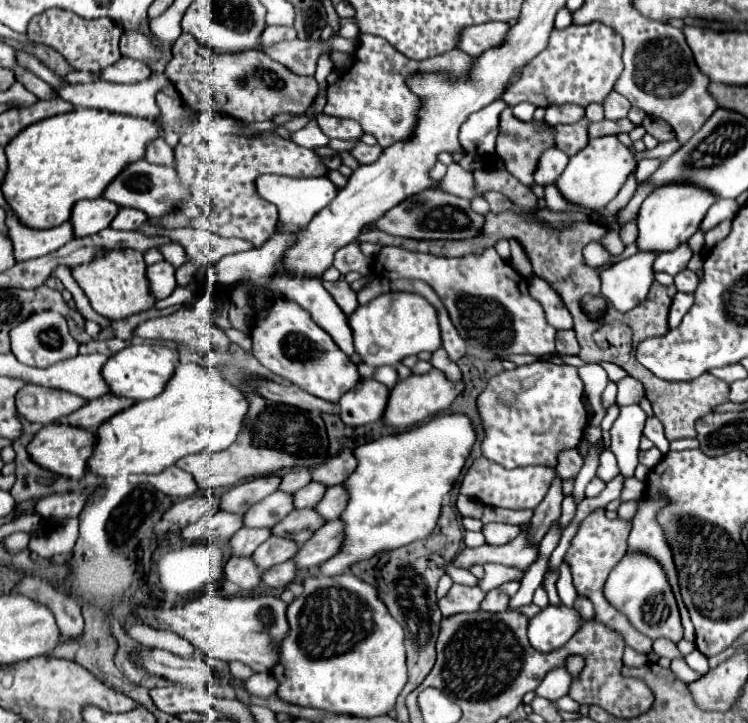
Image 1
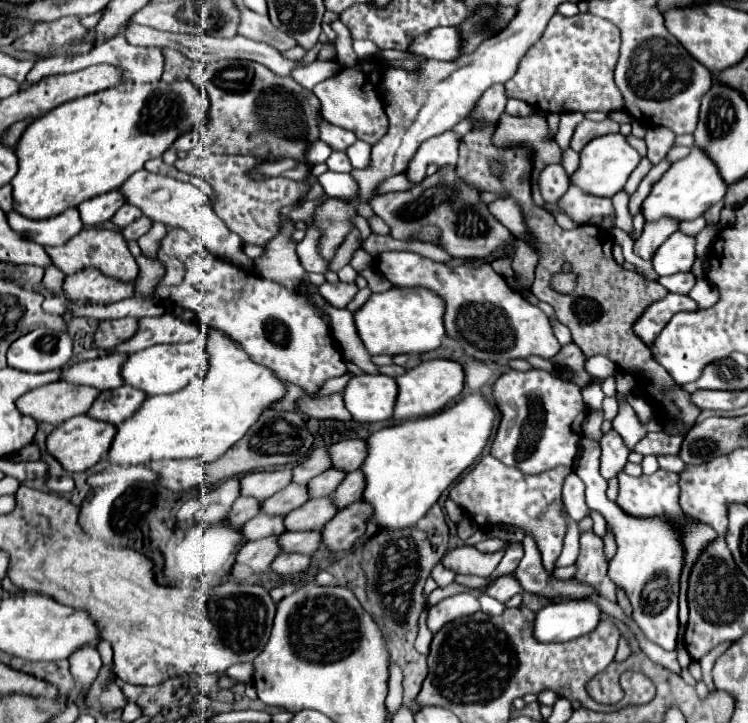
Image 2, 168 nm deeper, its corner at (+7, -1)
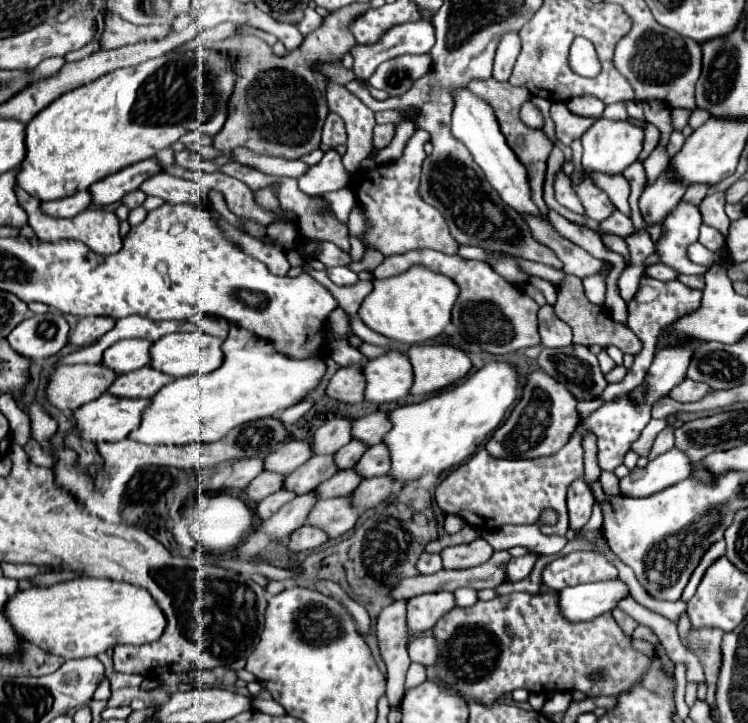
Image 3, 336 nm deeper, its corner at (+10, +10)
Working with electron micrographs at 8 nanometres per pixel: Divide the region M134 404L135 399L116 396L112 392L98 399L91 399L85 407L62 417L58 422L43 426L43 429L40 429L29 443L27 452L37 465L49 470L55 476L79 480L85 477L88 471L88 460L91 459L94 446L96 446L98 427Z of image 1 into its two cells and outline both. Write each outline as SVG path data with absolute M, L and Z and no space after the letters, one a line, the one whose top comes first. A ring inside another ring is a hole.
M111 392L98 399L89 400L85 407L62 417L57 423L97 430L102 423L121 413L124 409L129 409L134 404L135 399L129 399L121 395L116 396Z
M54 422L43 426L43 429L36 433L27 447L27 452L37 465L49 470L55 476L79 480L85 477L88 471L88 460L91 459L96 442L96 430Z

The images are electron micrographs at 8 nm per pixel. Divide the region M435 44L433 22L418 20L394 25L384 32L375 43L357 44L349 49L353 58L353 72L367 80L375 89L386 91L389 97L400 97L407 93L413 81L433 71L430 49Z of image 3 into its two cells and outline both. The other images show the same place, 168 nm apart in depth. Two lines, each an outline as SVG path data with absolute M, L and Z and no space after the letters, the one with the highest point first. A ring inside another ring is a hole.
M418 20L394 25L375 43L357 44L349 49L353 72L367 80L383 61L406 54L429 54L434 44L433 22Z
M429 54L400 55L383 61L367 81L375 89L386 91L389 97L400 97L407 93L413 81L433 71Z

